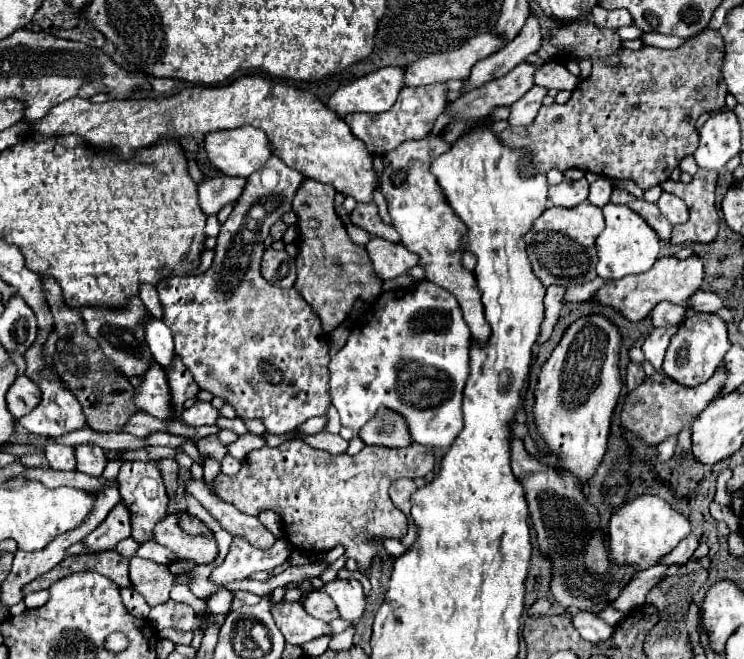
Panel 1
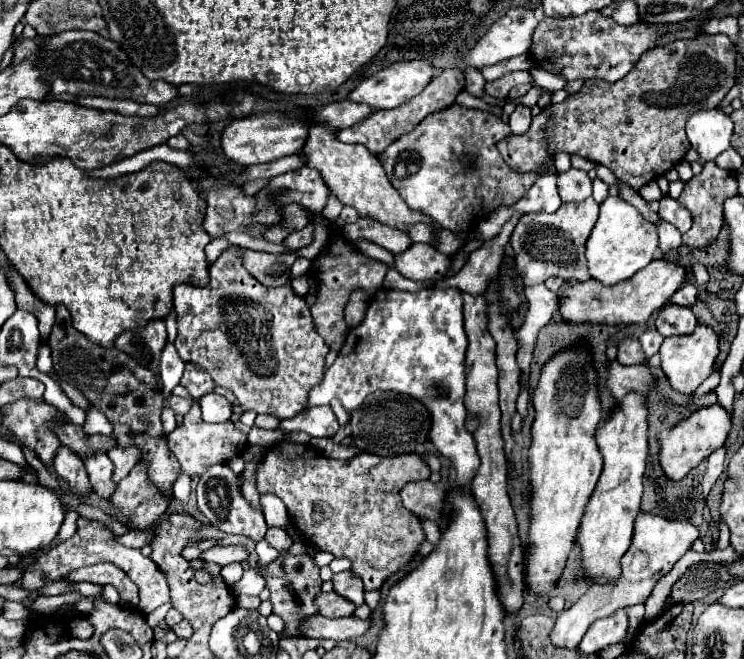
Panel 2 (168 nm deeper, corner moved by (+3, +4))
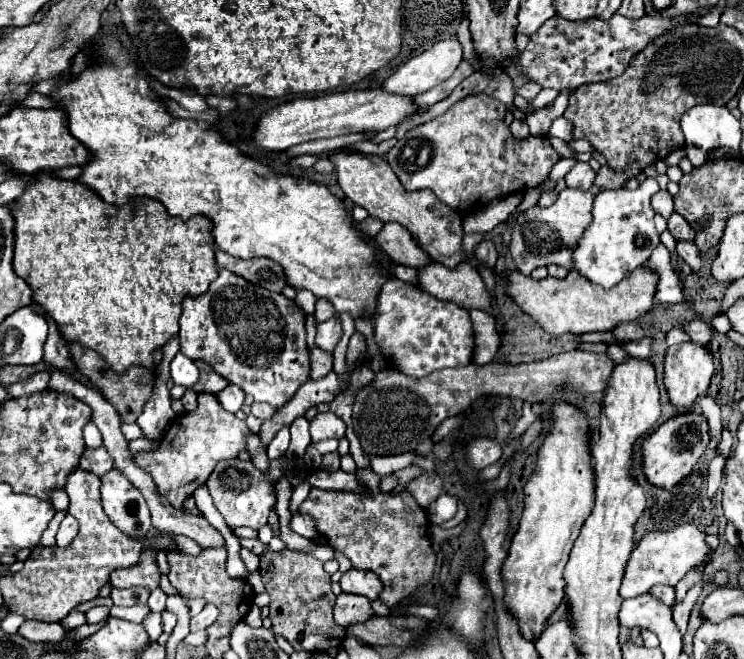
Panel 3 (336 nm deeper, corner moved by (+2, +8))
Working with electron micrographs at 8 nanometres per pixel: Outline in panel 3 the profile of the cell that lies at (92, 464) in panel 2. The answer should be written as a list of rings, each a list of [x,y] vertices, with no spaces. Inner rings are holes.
[[[117,468],[105,474],[101,482],[103,508],[109,520],[129,538],[145,536],[151,528],[151,514],[141,492],[133,490],[133,484]]]

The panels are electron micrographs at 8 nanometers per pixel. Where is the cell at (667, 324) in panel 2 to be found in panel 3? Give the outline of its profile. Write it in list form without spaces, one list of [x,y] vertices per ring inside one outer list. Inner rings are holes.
[[[685,320],[685,322],[677,324],[677,326],[683,326],[683,328],[689,332],[689,336],[691,336],[693,342],[697,342],[697,344],[701,344],[701,346],[705,346],[705,348],[711,346],[713,330],[711,330],[709,324],[701,322],[701,320]]]

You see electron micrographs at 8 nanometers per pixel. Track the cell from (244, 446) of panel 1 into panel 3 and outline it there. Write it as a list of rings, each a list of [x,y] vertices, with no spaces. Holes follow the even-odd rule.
[[[319,412],[313,420],[311,420],[311,440],[319,442],[319,440],[327,440],[327,438],[337,438],[341,440],[345,436],[345,422],[335,416],[333,412]]]

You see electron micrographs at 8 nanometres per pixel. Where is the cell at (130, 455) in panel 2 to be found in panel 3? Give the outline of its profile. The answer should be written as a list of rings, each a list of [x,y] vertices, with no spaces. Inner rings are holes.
[[[177,336],[171,338],[165,346],[163,346],[163,358],[161,358],[161,368],[157,368],[157,378],[155,378],[155,388],[151,398],[147,400],[141,416],[137,418],[137,424],[145,430],[145,436],[151,440],[161,440],[165,436],[165,430],[169,428],[169,424],[173,422],[173,418],[177,416],[171,410],[171,400],[169,400],[169,364],[175,358],[175,354],[179,352],[179,340]]]

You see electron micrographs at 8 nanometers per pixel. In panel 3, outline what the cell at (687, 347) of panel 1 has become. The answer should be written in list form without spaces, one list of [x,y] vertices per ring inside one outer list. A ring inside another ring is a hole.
[[[695,342],[671,346],[665,356],[665,388],[669,394],[669,402],[675,408],[689,408],[697,400],[697,396],[707,392],[713,370],[715,370],[715,366],[713,366],[711,352],[705,350],[703,346],[697,346]]]

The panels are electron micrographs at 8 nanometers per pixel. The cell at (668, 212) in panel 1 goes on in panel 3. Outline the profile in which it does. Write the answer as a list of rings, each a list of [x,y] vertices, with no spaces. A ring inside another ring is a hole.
[[[677,212],[671,214],[669,218],[669,232],[673,234],[675,240],[695,240],[695,234],[693,234],[693,228],[685,222],[685,218],[677,216]]]

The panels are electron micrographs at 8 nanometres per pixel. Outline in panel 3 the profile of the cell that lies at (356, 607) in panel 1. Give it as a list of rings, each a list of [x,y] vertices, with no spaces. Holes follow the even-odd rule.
[[[349,570],[341,578],[341,588],[347,594],[361,594],[369,600],[377,600],[383,584],[375,572],[363,572],[363,570]]]

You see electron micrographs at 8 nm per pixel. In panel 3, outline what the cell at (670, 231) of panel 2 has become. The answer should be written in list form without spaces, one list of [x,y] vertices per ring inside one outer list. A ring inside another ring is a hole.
[[[677,242],[677,254],[693,268],[693,272],[699,272],[701,258],[699,258],[699,248],[693,242]]]

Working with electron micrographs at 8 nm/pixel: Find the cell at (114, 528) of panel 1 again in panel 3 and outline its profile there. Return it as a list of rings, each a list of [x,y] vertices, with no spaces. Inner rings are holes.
[[[199,392],[199,408],[177,416],[167,430],[167,436],[161,440],[161,448],[157,452],[139,452],[137,464],[153,474],[159,490],[167,490],[165,496],[173,502],[173,506],[183,506],[185,498],[207,482],[217,460],[235,458],[239,450],[245,450],[247,430],[249,428],[243,420],[221,408],[217,396]]]

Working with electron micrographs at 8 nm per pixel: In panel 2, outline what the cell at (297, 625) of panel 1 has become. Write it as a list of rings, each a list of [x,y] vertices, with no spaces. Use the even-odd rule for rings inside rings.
[[[312,614],[300,622],[300,634],[306,638],[332,638],[340,640],[354,640],[362,636],[370,626],[370,620],[358,620],[354,616],[348,618],[326,618],[320,614]]]

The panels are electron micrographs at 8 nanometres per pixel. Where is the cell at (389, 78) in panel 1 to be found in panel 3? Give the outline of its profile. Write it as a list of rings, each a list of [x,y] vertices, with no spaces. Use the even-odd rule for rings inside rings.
[[[457,36],[445,38],[439,42],[439,46],[433,46],[431,50],[425,50],[423,54],[401,64],[399,70],[385,80],[383,90],[389,90],[391,94],[417,96],[445,82],[461,64],[461,60],[463,46]]]

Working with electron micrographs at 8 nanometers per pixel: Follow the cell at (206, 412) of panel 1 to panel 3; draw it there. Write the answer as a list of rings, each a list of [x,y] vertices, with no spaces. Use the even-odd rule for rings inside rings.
[[[229,384],[225,390],[221,390],[217,394],[217,400],[221,402],[221,406],[227,410],[227,412],[237,412],[245,400],[245,392],[235,386],[235,384]]]

